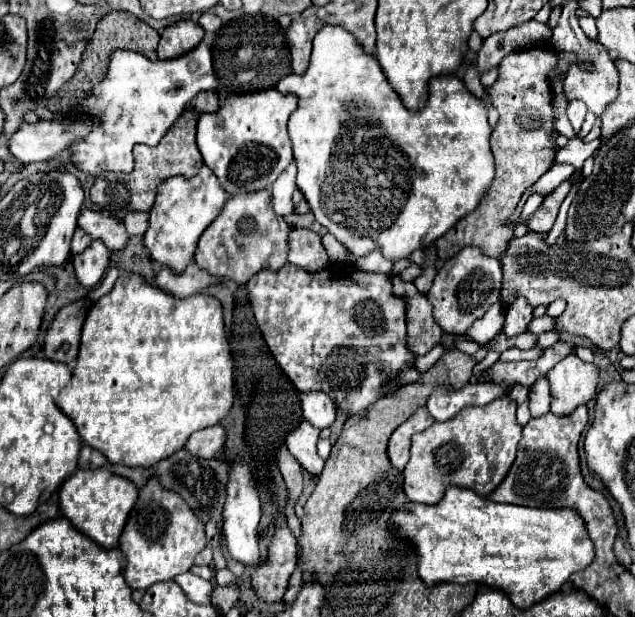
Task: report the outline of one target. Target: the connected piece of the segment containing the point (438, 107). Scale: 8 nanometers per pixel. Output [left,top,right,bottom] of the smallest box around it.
[276,25,494,261]

